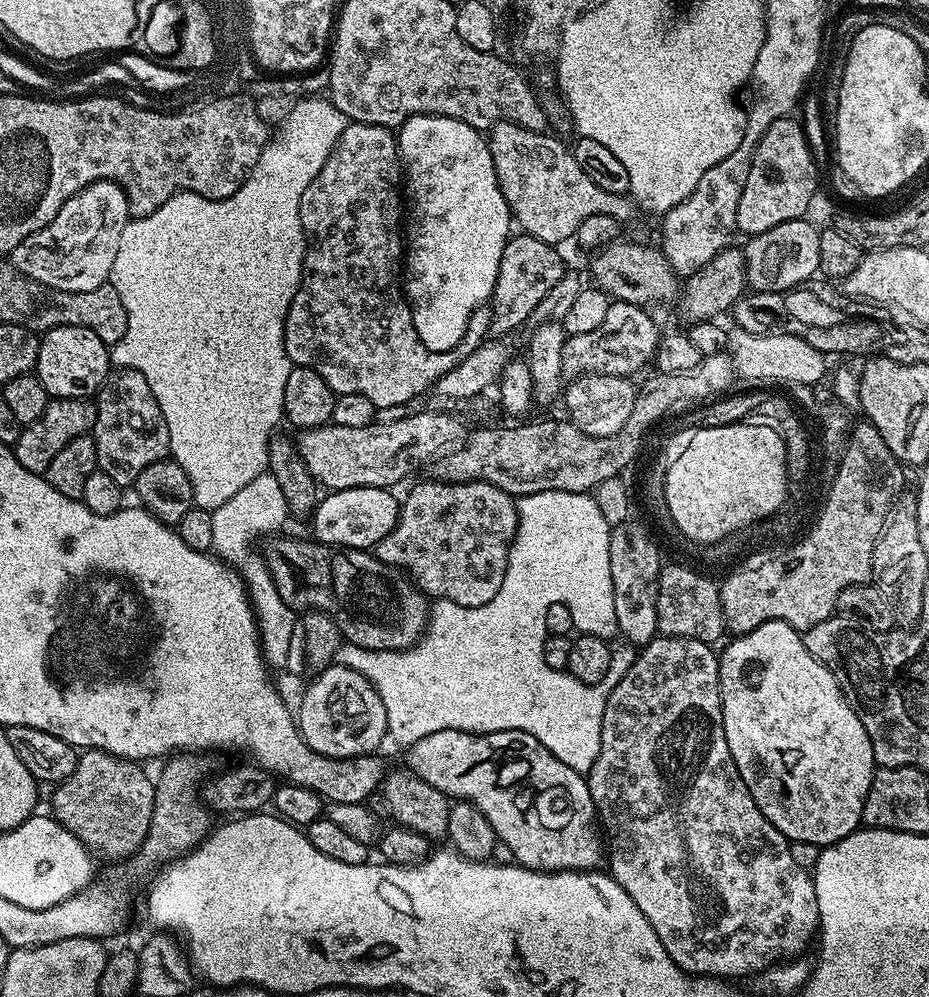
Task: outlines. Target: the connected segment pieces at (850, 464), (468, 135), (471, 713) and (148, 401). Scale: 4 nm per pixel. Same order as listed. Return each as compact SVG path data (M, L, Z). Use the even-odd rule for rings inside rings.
M867 422L857 423L843 446L839 468L827 485L820 517L813 522L812 529L805 531L797 544L789 543L789 548L768 546L744 557L722 580L720 601L725 629L739 634L771 620L781 620L803 634L833 619L838 594L846 586L866 584L873 579L874 542L892 503L901 495L903 471L879 430Z
M411 116L407 122L400 125L398 129L398 147L400 149L400 166L402 169L402 188L406 193L406 264L412 269L406 276L406 299L412 310L412 325L426 350L431 352L449 352L466 334L470 318L474 310L485 307L491 301L492 291L498 282L500 263L504 248L508 245L510 231L510 211L507 200L500 189L499 178L496 176L495 164L491 158L489 141L484 140L479 131L471 128L466 122L455 120L449 116Z
M546 490L538 494L526 494L516 500L516 513L518 526L516 538L512 541L512 548L508 552L508 565L506 578L502 578L502 586L498 594L486 606L458 606L458 602L449 600L436 600L428 613L428 627L423 636L410 648L403 652L387 652L386 650L370 650L357 644L341 643L336 651L335 663L346 666L350 670L358 670L374 686L378 698L382 698L382 706L386 706L386 722L388 723L388 736L396 739L403 746L411 746L430 734L438 734L438 730L462 730L463 732L497 732L498 730L522 730L534 734L538 742L544 740L544 639L549 636L546 630L546 610L552 604L565 604L572 611L572 627L577 633L615 637L620 631L618 614L614 614L614 582L610 574L610 534L612 528L606 522L602 510L598 510L595 495L587 492L567 492L566 490Z
M122 368L113 371L104 381L104 385L94 397L94 403L96 420L92 424L90 435L96 444L97 469L110 474L110 478L114 478L114 482L118 482L121 486L135 485L138 474L142 474L146 466L163 460L169 455L170 434L166 430L166 418L162 418L162 410L150 390L150 385L147 384L146 378L142 378L142 374L138 374L138 370Z

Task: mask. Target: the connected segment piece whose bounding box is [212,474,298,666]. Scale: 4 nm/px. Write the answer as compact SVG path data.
M269 474L254 478L254 482L242 486L234 498L222 502L212 511L212 525L214 526L214 542L212 552L225 564L239 571L244 581L248 595L252 601L252 610L256 614L256 622L262 637L262 651L264 659L269 665L287 665L290 654L290 642L298 632L298 616L286 602L282 602L282 594L278 594L278 586L274 586L274 578L259 555L248 560L248 551L252 543L259 536L271 537L284 523L290 520L286 497L276 478Z

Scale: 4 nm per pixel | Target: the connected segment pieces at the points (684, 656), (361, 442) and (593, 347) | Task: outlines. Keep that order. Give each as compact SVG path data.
M657 635L655 640L643 645L639 649L635 662L630 666L630 670L626 670L626 674L619 677L612 685L612 693L606 702L606 710L602 714L602 742L598 750L598 758L594 762L594 766L586 773L588 781L588 789L592 795L592 801L596 807L596 815L599 823L602 825L603 835L606 837L606 864L610 869L610 875L618 881L622 886L622 890L626 890L626 894L630 894L630 898L634 898L634 906L638 906L638 910L642 910L642 914L646 914L646 918L650 922L650 926L654 926L654 934L658 934L658 938L662 942L662 946L666 946L666 954L676 963L683 972L695 974L697 976L707 976L709 978L729 978L728 976L746 976L750 972L763 973L777 962L787 961L789 958L799 957L804 954L808 948L808 943L813 943L814 937L817 935L820 926L820 915L818 914L818 898L814 892L814 882L810 875L809 869L798 866L794 862L790 854L790 841L788 837L781 834L777 828L771 824L762 814L762 810L754 802L754 798L750 794L750 790L746 786L746 782L742 782L742 778L738 774L738 766L734 766L734 758L730 758L730 746L726 746L726 730L722 726L722 702L720 701L720 657L717 649L706 642L698 642L694 638L682 638L681 636L662 636Z
M416 412L413 416L400 416L389 424L373 422L365 428L338 426L329 422L323 428L309 428L301 431L298 447L309 474L323 487L325 484L325 489L338 492L347 488L391 489L392 484L406 479L411 474L412 468L418 467L419 464L427 465L435 461L445 450L451 449L465 435L463 432L464 424L456 416L447 416L444 412Z
M611 301L606 319L597 329L585 334L568 336L563 346L563 372L565 377L575 378L585 374L633 377L655 357L661 331L653 318L639 304Z

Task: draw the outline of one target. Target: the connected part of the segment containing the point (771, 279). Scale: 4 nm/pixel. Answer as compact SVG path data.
M805 217L779 223L771 230L751 237L744 248L749 287L757 292L784 292L807 283L807 279L820 269L819 237L819 227Z

